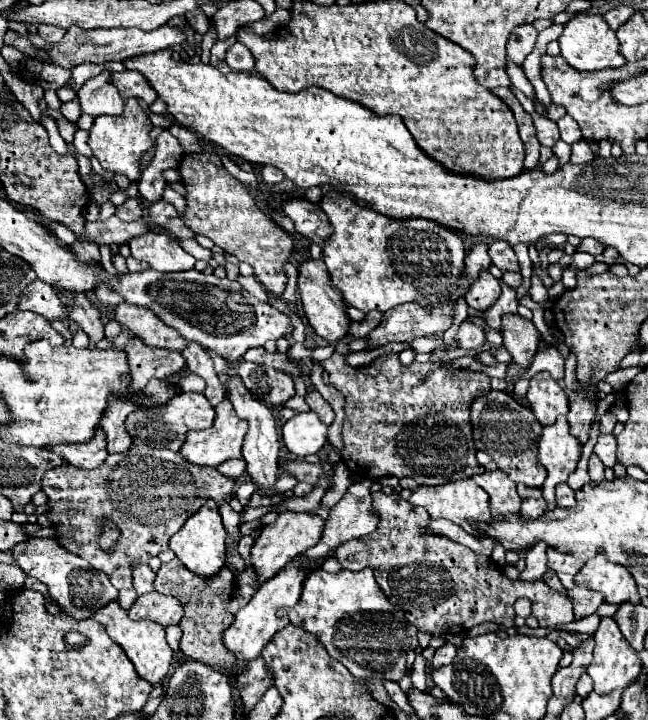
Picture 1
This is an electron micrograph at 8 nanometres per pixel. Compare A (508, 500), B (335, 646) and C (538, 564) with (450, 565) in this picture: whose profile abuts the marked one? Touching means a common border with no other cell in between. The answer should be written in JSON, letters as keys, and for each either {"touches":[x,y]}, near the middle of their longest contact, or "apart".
{"A":"apart","B":{"touches":[384,593]},"C":{"touches":[527,580]}}

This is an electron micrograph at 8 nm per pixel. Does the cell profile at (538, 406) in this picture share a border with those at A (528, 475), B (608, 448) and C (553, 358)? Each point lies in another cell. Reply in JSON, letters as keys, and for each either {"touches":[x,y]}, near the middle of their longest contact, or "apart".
{"A":{"touches":[533,413]},"B":"apart","C":{"touches":[546,372]}}

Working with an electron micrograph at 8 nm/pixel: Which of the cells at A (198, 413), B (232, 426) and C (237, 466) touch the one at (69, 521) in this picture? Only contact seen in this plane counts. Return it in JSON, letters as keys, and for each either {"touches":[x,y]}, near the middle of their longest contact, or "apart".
{"A":{"touches":[155,448]},"B":{"touches":[194,463]},"C":{"touches":[226,475]}}

